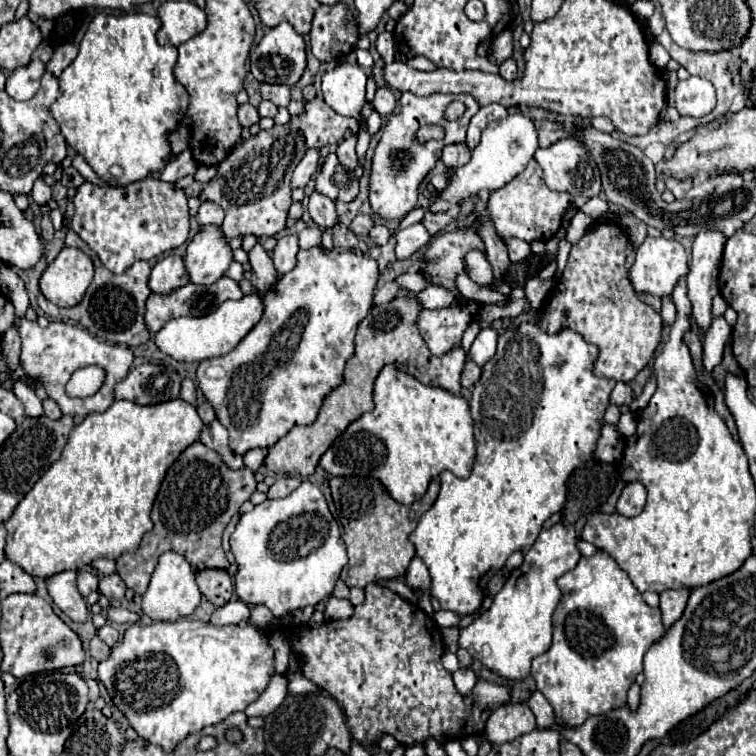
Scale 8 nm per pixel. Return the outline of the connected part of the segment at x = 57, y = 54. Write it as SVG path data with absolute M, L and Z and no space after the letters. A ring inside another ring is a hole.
M72 42L60 44L60 46L54 50L54 56L50 58L50 62L46 64L46 70L52 72L54 76L60 76L62 70L74 60L76 54L78 54L78 46L76 46L76 44L72 44Z

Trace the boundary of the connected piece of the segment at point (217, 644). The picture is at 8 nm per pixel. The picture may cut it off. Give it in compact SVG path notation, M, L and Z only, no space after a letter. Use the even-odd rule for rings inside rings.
M176 620L176 622L154 622L154 624L134 624L124 632L124 640L116 642L110 648L110 656L98 664L98 680L106 686L112 702L116 704L116 708L126 716L126 720L130 722L130 726L138 732L140 738L160 746L164 752L172 752L188 734L200 732L204 726L212 726L222 722L228 714L244 710L250 702L254 702L264 688L268 686L270 678L274 676L274 652L268 644L268 640L252 626L212 626L208 622L196 622L196 620Z

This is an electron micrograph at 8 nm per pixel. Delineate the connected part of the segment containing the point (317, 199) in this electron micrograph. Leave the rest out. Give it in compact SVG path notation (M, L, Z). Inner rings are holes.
M320 192L310 194L308 212L310 212L310 218L324 230L330 230L338 222L336 204L328 196L322 196Z

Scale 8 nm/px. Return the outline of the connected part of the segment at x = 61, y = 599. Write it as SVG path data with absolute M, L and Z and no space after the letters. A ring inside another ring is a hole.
M90 565L76 568L76 570L64 570L64 572L58 572L50 578L46 578L46 588L48 588L48 594L50 598L54 600L54 604L64 612L68 614L72 620L76 622L84 622L86 616L88 616L88 606L86 606L86 600L80 596L78 588L76 588L76 576L78 572L88 571L99 577L99 574Z

